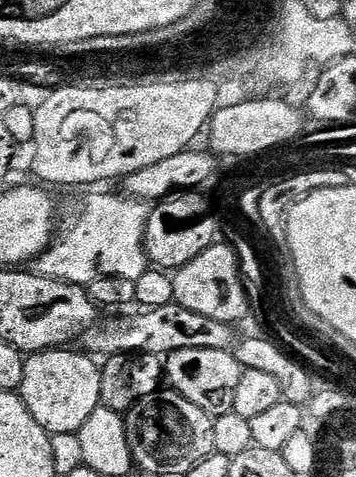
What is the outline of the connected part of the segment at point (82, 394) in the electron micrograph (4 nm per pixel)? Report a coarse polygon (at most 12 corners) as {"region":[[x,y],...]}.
{"region":[[74,348],[24,361],[20,393],[47,434],[101,403],[99,363]]}

